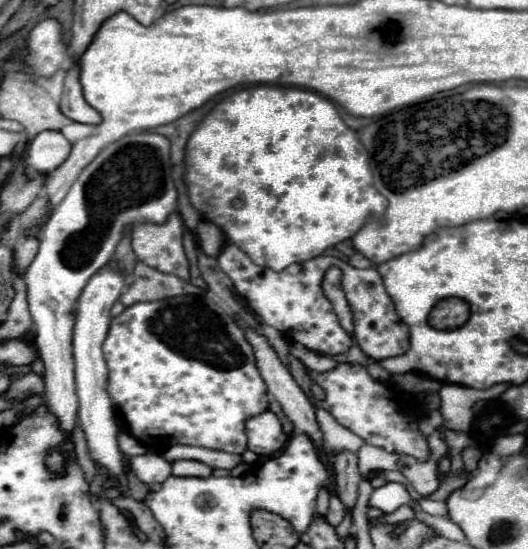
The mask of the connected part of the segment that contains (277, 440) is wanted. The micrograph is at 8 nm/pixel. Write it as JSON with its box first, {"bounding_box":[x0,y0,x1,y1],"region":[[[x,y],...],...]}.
{"bounding_box":[247,411,285,455],"region":[[[263,411],[257,417],[247,419],[247,437],[249,449],[257,455],[271,455],[283,449],[285,433],[279,419],[271,411]]]}

